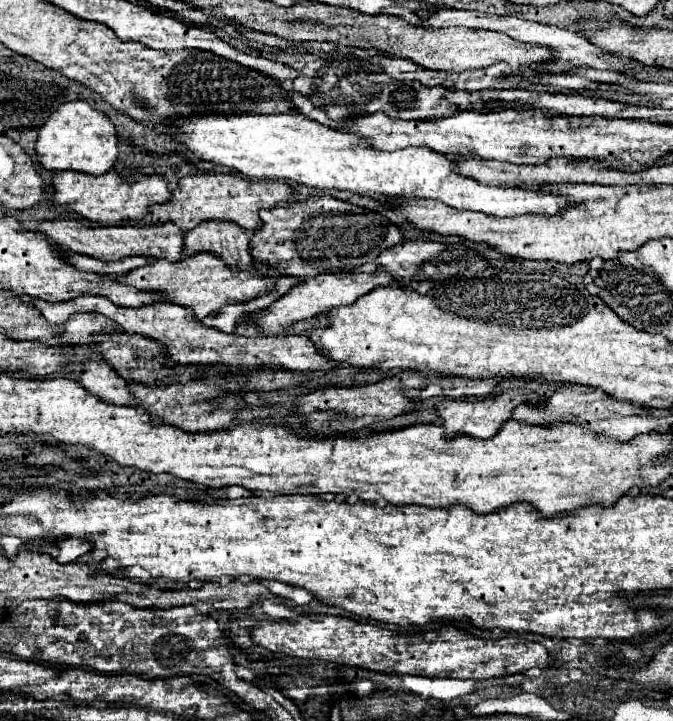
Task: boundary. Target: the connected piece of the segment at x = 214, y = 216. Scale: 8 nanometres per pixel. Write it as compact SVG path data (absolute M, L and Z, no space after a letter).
M196 174L184 176L172 190L172 200L152 206L154 220L178 224L182 230L190 230L204 220L230 220L244 230L258 230L258 212L274 208L274 204L290 204L296 200L296 192L286 182L270 180L242 180L234 174Z

